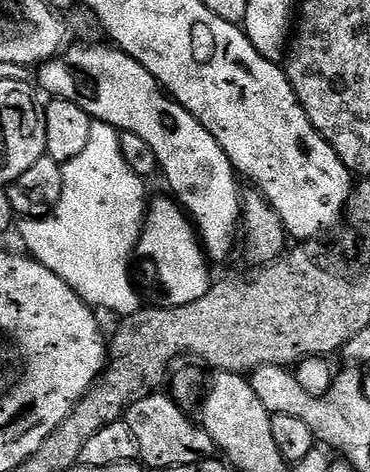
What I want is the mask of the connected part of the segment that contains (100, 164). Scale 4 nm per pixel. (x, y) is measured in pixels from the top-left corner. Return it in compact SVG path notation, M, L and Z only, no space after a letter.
M93 121L90 144L74 160L63 163L62 200L52 214L45 218L26 218L19 224L23 249L36 261L41 262L54 276L58 276L73 290L80 301L97 311L109 310L112 314L127 316L136 313L136 286L128 269L134 263L140 233L144 231L146 211L150 205L149 195L144 195L145 179L139 178L126 164L120 147L121 131L110 124Z

